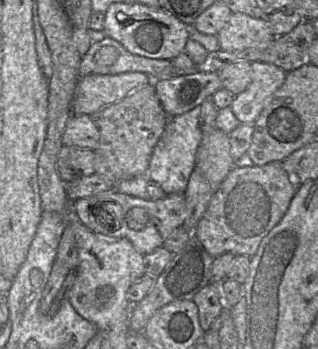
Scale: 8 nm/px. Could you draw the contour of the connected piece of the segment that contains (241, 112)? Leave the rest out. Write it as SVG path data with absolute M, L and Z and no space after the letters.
M251 62L252 79L248 87L234 96L230 105L241 123L254 124L269 98L283 84L287 72L267 62Z

